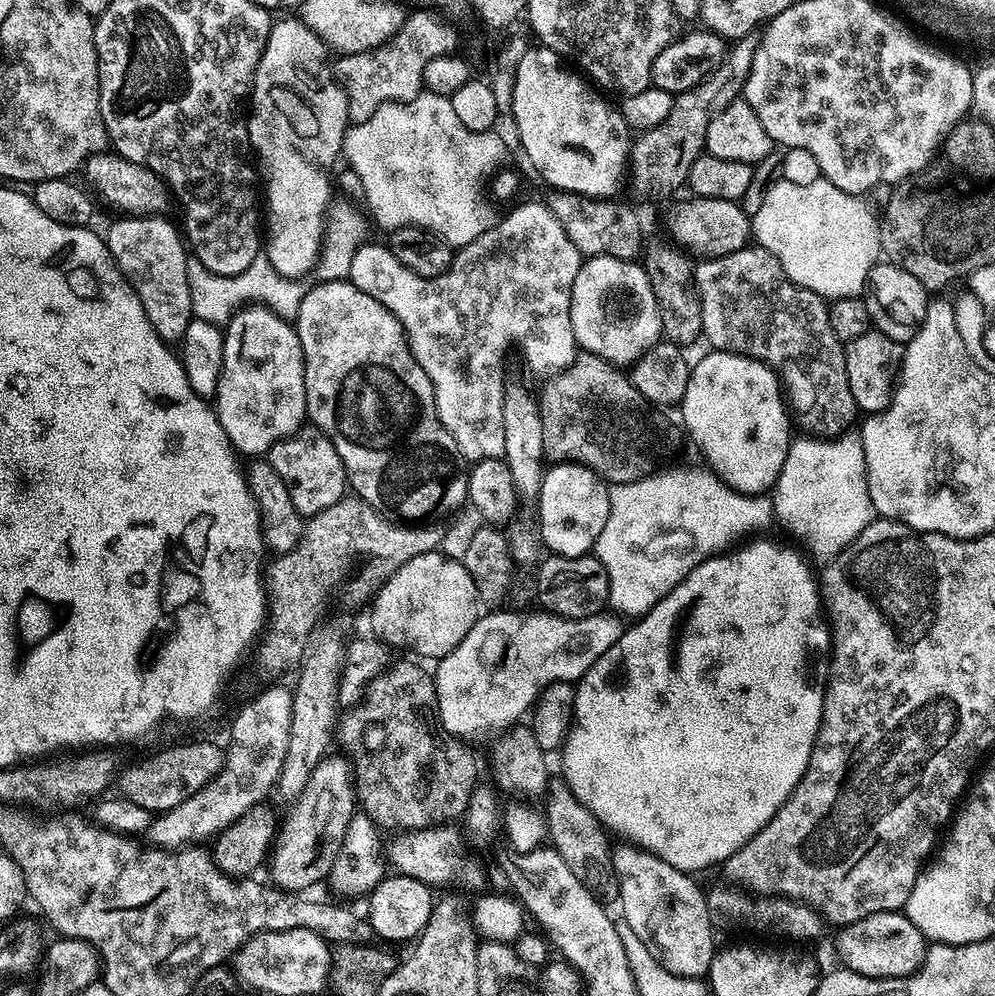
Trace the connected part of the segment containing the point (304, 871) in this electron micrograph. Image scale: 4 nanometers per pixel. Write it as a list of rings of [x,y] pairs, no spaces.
[[[325,758],[320,761],[320,765],[312,771],[310,774],[310,782],[302,790],[302,794],[296,797],[294,803],[291,805],[292,808],[288,812],[288,817],[283,817],[282,823],[279,825],[275,841],[270,849],[270,865],[272,864],[272,877],[270,877],[271,883],[277,888],[284,889],[285,892],[299,892],[301,894],[307,893],[308,888],[312,888],[315,884],[323,885],[327,881],[328,875],[330,874],[330,866],[334,866],[334,858],[338,858],[338,846],[342,846],[342,838],[346,838],[346,826],[350,826],[350,818],[356,815],[358,811],[358,801],[356,793],[354,791],[354,781],[352,778],[352,769],[347,759],[339,758],[340,760],[332,760],[333,758]]]

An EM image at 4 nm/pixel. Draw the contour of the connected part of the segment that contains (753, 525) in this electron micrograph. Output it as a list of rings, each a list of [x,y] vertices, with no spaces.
[[[668,466],[659,472],[655,472],[652,476],[642,478],[638,482],[630,482],[629,484],[614,484],[608,489],[608,497],[610,498],[610,514],[606,518],[606,526],[602,526],[602,534],[598,534],[598,542],[594,549],[594,555],[600,559],[602,566],[606,566],[606,574],[608,575],[608,604],[613,613],[619,614],[621,617],[639,618],[645,612],[656,605],[662,598],[666,598],[666,594],[670,594],[670,590],[674,590],[674,586],[678,586],[678,582],[682,582],[686,578],[686,574],[690,574],[690,570],[694,570],[702,562],[706,562],[712,556],[721,555],[733,546],[739,545],[743,536],[751,537],[753,534],[764,534],[768,527],[773,526],[774,517],[772,511],[772,501],[767,495],[746,496],[741,492],[736,492],[723,484],[716,477],[715,472],[707,466],[701,468],[672,468],[676,466]]]

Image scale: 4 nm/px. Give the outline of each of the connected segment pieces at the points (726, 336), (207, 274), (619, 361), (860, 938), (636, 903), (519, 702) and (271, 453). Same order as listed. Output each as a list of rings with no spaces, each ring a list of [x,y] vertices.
[[[745,246],[734,254],[718,256],[714,260],[701,259],[695,265],[694,275],[696,292],[700,295],[700,305],[702,306],[702,336],[705,341],[708,339],[707,347],[709,349],[718,352],[733,352],[739,356],[753,356],[755,360],[760,360],[767,368],[772,369],[782,385],[783,395],[786,397],[791,411],[793,413],[808,412],[808,416],[804,416],[800,420],[801,433],[807,434],[809,437],[836,438],[841,433],[847,433],[853,427],[851,424],[855,422],[856,416],[858,417],[858,409],[854,402],[854,394],[850,394],[850,382],[846,378],[845,345],[836,337],[834,330],[830,330],[828,304],[824,298],[800,285],[796,285],[794,281],[787,277],[786,272],[779,265],[778,259],[759,246]]]
[[[189,255],[186,262],[187,282],[190,284],[192,315],[197,320],[210,321],[217,326],[227,323],[236,312],[250,303],[267,307],[281,318],[295,319],[306,288],[299,279],[288,279],[274,270],[267,255],[256,256],[253,263],[238,275],[218,275],[210,271],[194,255]]]
[[[589,256],[574,278],[570,294],[570,326],[577,345],[587,355],[602,358],[608,364],[631,366],[662,340],[662,318],[658,314],[658,302],[654,290],[650,290],[650,278],[639,263],[609,256]]]
[[[903,911],[899,912],[879,912],[870,914],[866,918],[858,918],[858,922],[845,924],[839,929],[836,936],[836,952],[840,955],[839,963],[851,972],[862,974],[866,978],[902,978],[918,971],[924,961],[926,951],[926,941],[922,930],[910,922],[910,918],[905,916]]]
[[[627,842],[621,843],[612,848],[612,870],[615,879],[620,884],[620,912],[623,923],[634,926],[634,934],[646,942],[646,950],[660,959],[660,964],[666,966],[679,976],[689,978],[707,977],[708,967],[716,957],[718,943],[712,937],[712,924],[714,917],[709,907],[709,897],[695,884],[693,877],[687,872],[670,866],[670,862],[662,862],[662,858],[653,855],[652,852],[645,852]]]
[[[492,610],[489,616],[481,615],[474,622],[473,628],[464,638],[460,645],[450,650],[448,654],[438,660],[434,668],[434,679],[436,682],[436,710],[440,714],[440,723],[443,731],[450,733],[452,736],[461,738],[469,738],[468,736],[480,736],[483,732],[488,732],[491,728],[500,728],[496,730],[507,730],[517,723],[519,716],[527,717],[530,709],[535,705],[536,700],[540,697],[546,686],[550,686],[554,682],[579,681],[580,677],[586,674],[586,670],[590,670],[590,666],[594,666],[594,662],[598,662],[598,658],[602,658],[602,654],[606,654],[606,650],[610,650],[610,646],[614,646],[614,642],[618,642],[618,638],[623,634],[626,627],[625,621],[619,615],[613,614],[611,611],[605,610],[599,612],[597,616],[587,616],[586,618],[566,618],[565,616],[556,616],[552,612],[543,610],[535,610],[536,612],[500,612],[504,610]]]
[[[314,426],[301,427],[292,436],[277,441],[266,453],[266,459],[270,466],[274,466],[278,478],[282,478],[294,510],[298,510],[302,517],[316,516],[326,510],[326,506],[334,506],[334,502],[346,495],[349,482],[342,466],[342,458],[338,458],[334,442],[330,442],[330,438],[326,438],[326,434],[322,434]]]

